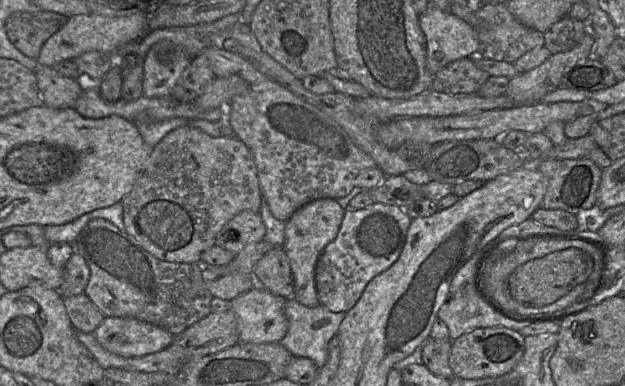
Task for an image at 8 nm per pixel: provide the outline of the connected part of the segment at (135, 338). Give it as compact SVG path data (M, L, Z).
M105 317L93 334L105 349L126 358L165 349L175 337L163 327L132 317Z

